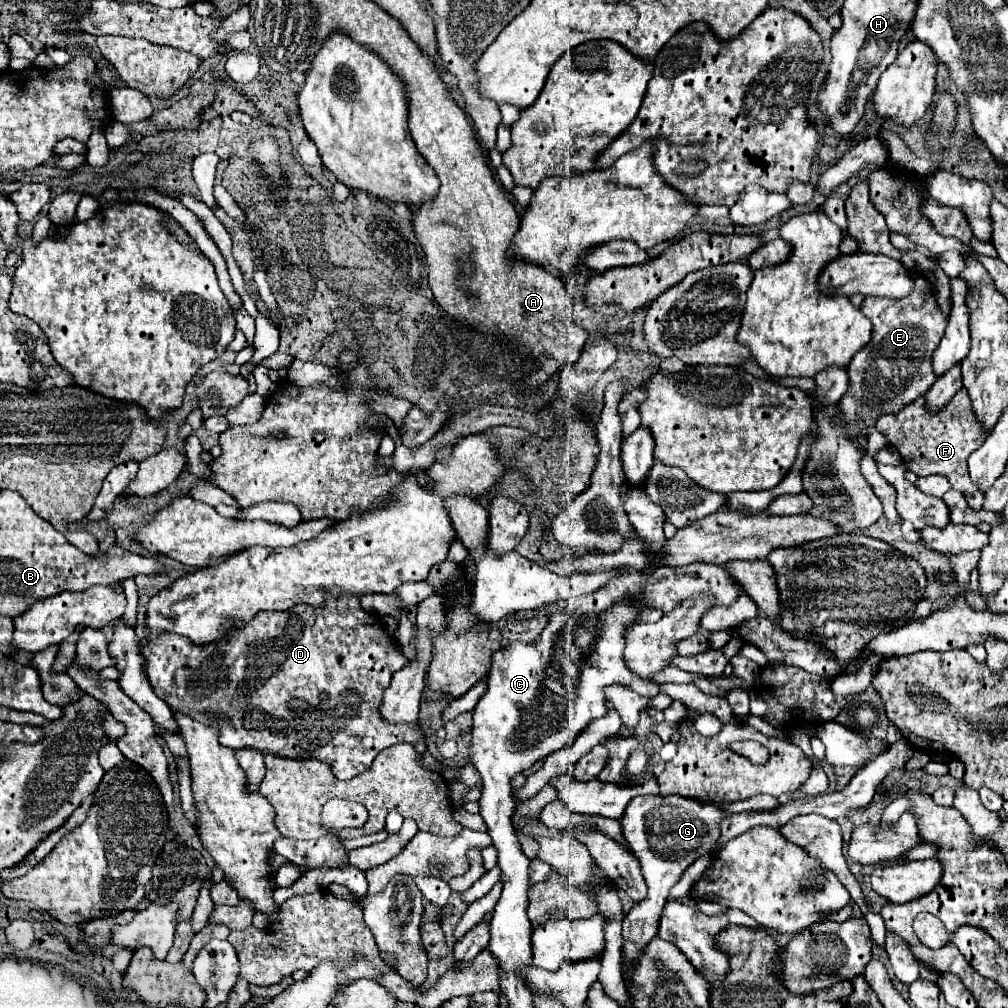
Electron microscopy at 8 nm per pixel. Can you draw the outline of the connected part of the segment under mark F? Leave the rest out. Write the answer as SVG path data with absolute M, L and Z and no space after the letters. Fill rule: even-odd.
M964 387L952 397L950 405L946 405L946 409L942 409L942 413L934 413L934 417L930 417L930 413L926 413L926 401L922 401L922 397L918 397L918 401L906 405L906 409L902 409L898 413L882 415L876 421L876 429L890 441L890 445L900 453L904 465L918 477L942 475L948 479L952 489L956 489L960 493L978 491L978 485L974 485L970 481L966 461L968 461L968 455L982 445L982 441L986 439L988 433L986 433L984 425L974 417L974 411L970 405L970 395L966 393Z

